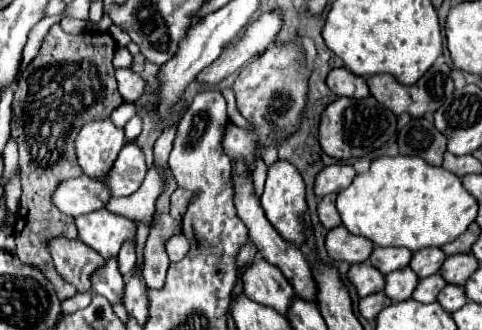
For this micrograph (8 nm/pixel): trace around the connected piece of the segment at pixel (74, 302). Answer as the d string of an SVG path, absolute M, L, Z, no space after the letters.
M91 292L76 293L76 295L73 297L68 298L62 302L62 313L74 313L80 309L84 309L91 303L91 300Z

